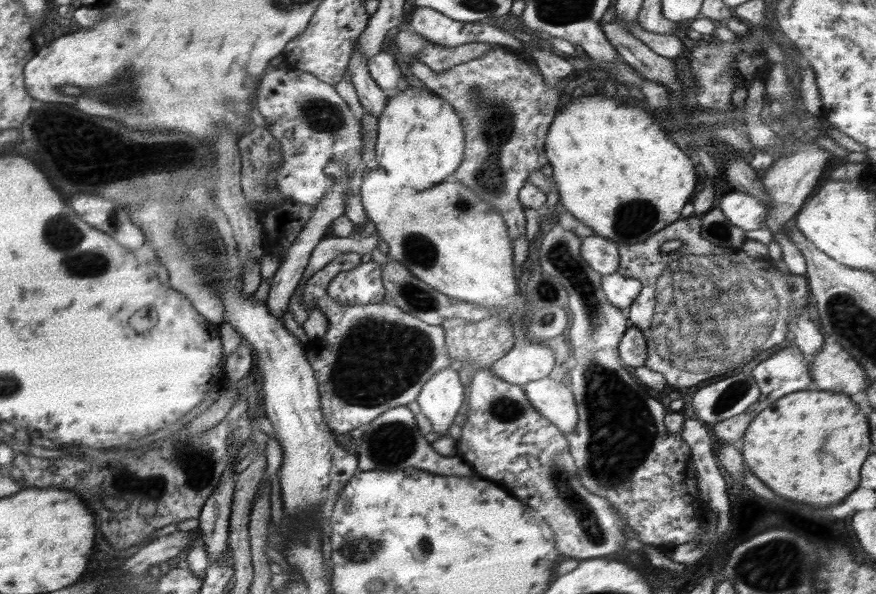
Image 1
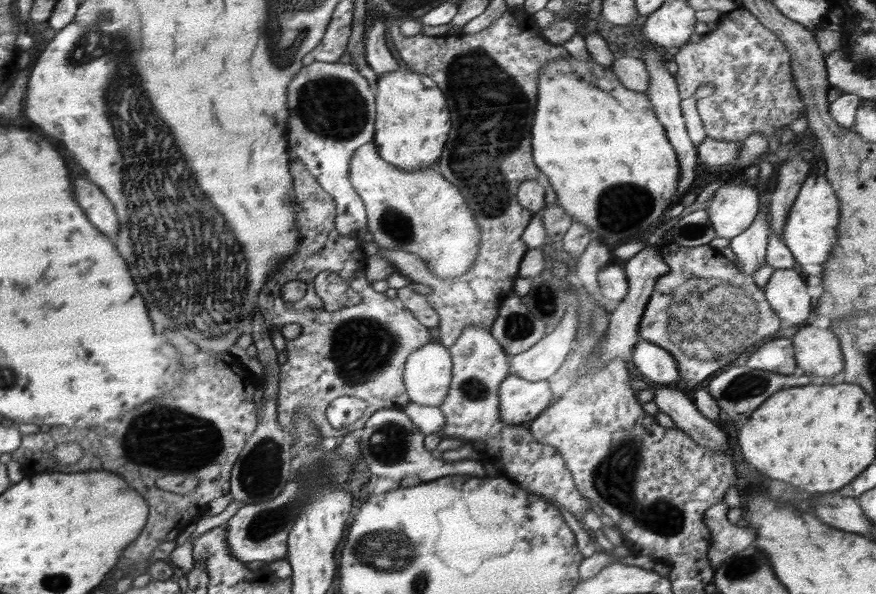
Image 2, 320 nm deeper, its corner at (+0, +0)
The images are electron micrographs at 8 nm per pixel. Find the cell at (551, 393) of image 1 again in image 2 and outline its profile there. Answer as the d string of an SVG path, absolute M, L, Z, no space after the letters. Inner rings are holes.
M510 372L497 391L504 424L527 424L551 405L551 388L547 380L528 381Z

